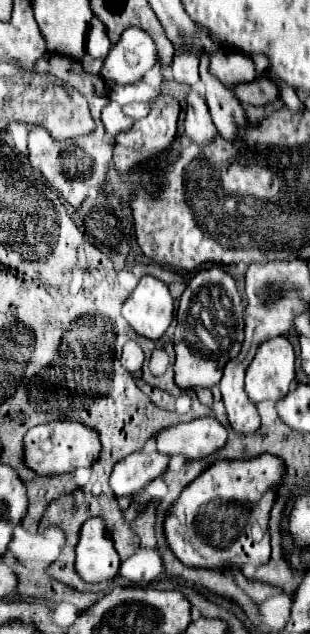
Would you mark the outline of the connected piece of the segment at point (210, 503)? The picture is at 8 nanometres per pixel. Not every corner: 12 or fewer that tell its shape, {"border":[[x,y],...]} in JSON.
{"border":[[279,457],[213,461],[169,509],[187,567],[271,557]]}

